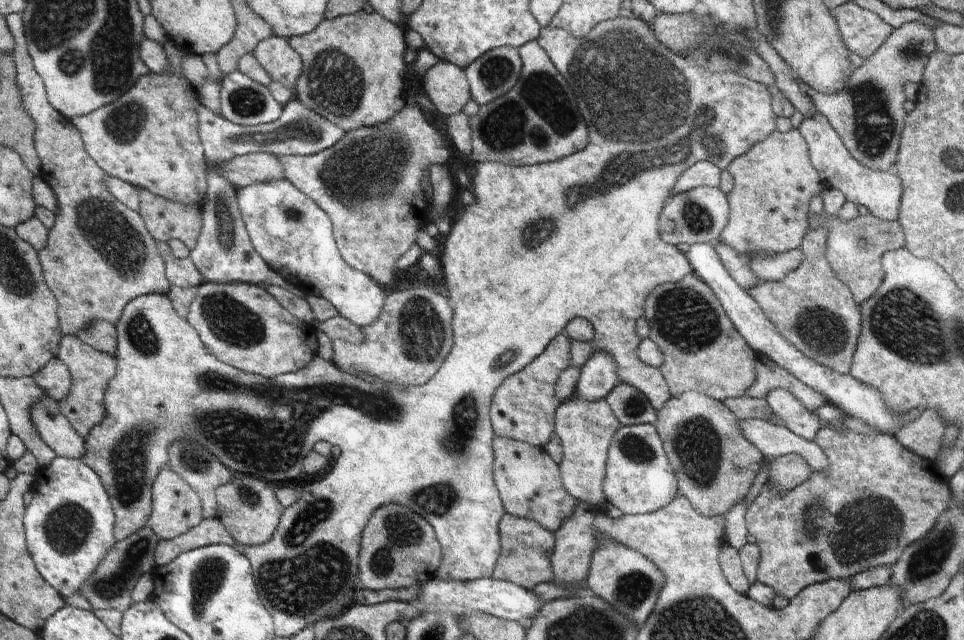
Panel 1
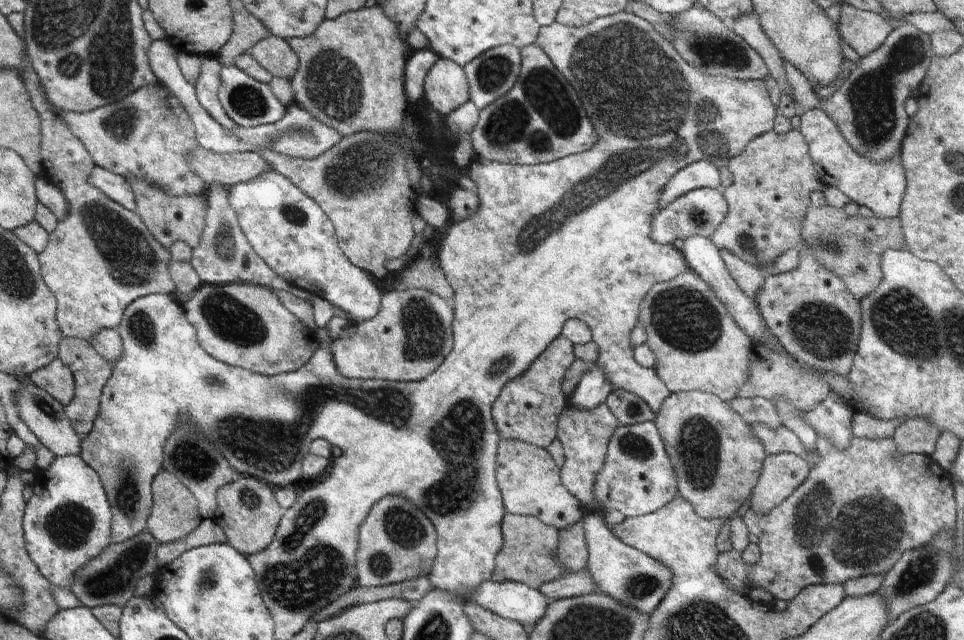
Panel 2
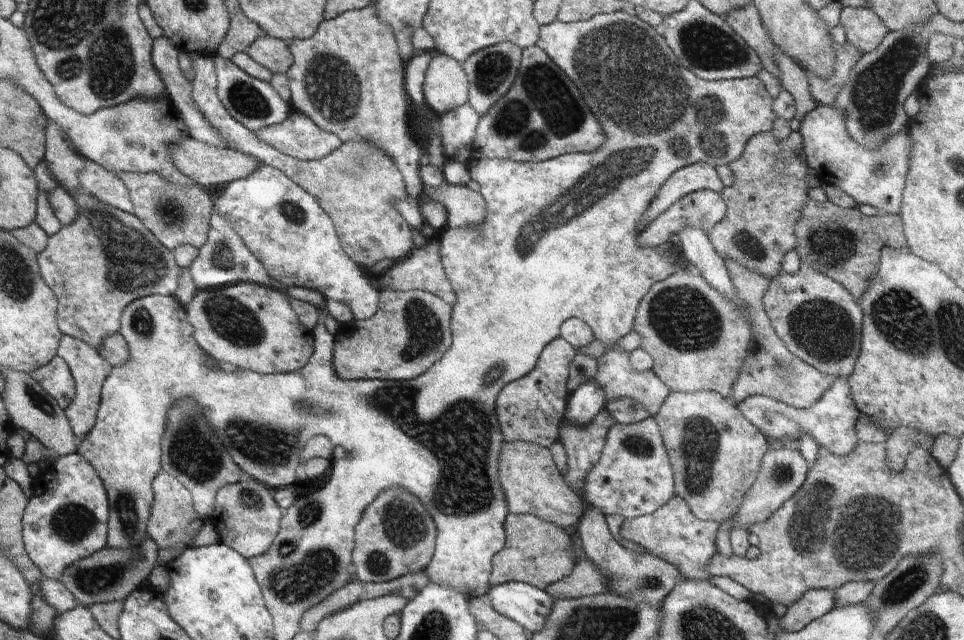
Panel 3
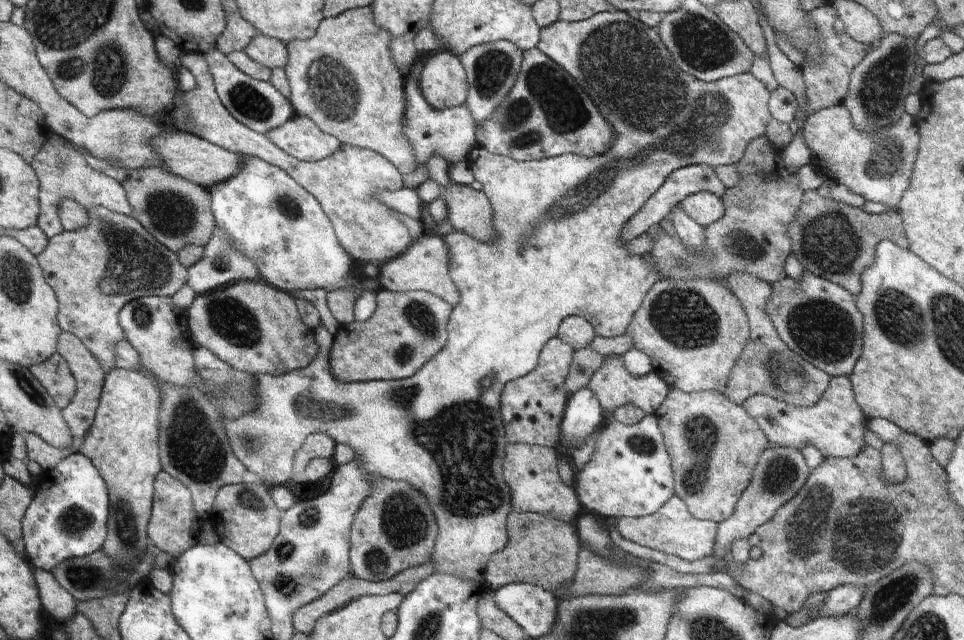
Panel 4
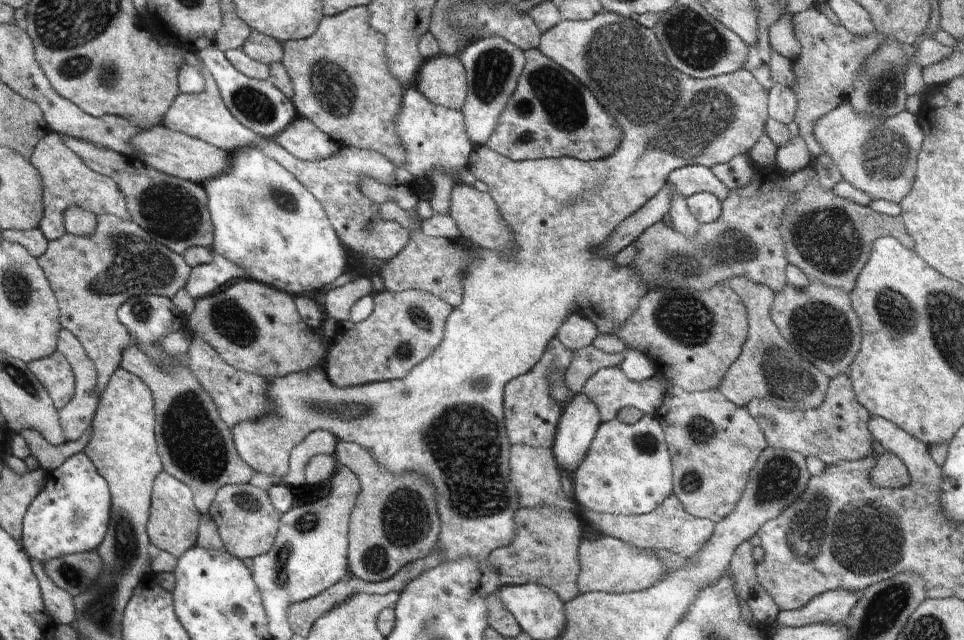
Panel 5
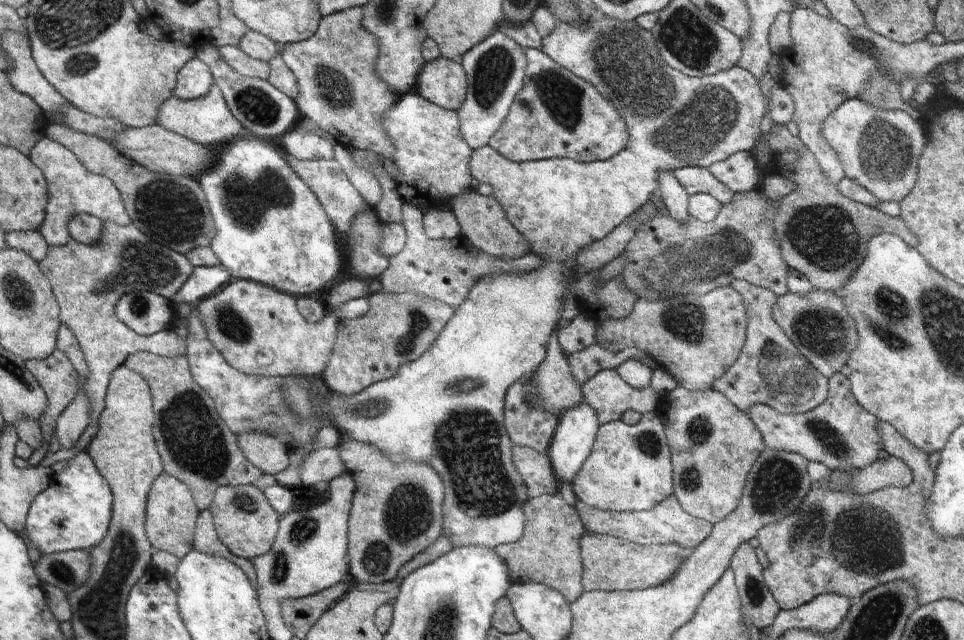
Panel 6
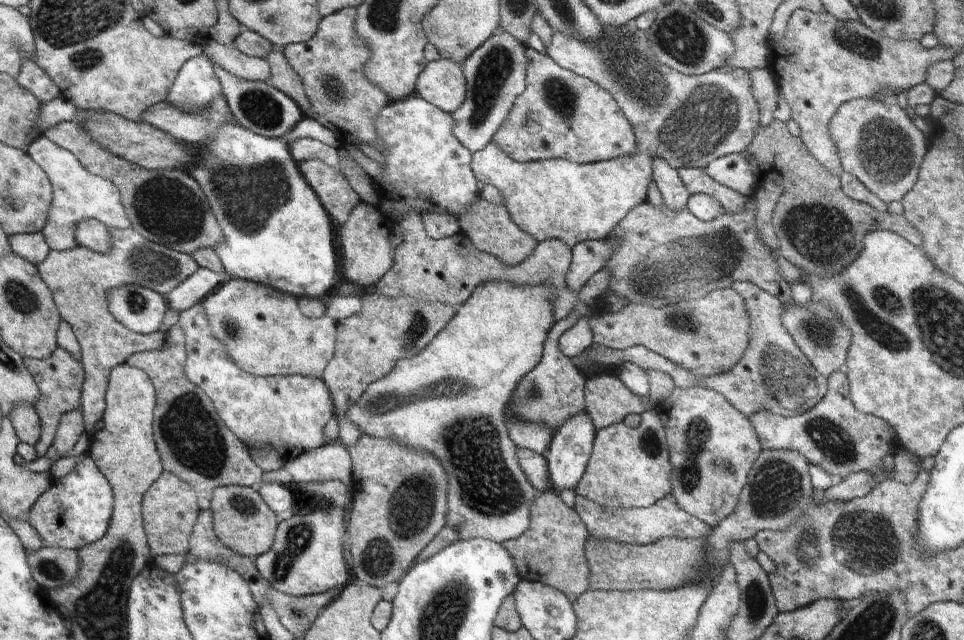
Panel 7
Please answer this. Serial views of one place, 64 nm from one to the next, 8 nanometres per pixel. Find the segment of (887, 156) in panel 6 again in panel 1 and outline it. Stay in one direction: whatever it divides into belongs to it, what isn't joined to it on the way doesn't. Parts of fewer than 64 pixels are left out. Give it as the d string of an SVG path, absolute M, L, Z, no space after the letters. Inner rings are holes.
M816 113L810 118L803 118L798 131L806 141L810 163L826 186L838 189L847 201L856 206L859 204L865 206L871 215L880 220L897 221L903 188L900 177L894 170L890 172L873 171L856 162L838 133L822 114Z

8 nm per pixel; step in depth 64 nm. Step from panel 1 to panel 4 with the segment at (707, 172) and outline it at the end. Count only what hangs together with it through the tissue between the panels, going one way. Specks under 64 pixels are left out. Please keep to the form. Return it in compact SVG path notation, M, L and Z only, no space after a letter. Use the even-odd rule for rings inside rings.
M707 164L688 165L675 170L662 183L662 186L643 204L643 207L626 223L622 232L623 241L630 242L633 238L650 230L650 228L659 226L660 221L663 218L668 218L672 209L692 193L708 191L721 198L726 189L713 167Z

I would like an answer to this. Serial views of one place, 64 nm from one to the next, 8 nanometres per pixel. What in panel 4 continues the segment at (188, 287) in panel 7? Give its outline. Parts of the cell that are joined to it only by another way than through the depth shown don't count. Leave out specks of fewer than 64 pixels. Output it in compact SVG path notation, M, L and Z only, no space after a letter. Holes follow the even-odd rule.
M216 224L215 229L211 232L211 239L203 249L205 255L188 268L187 283L197 295L223 288L236 281L262 281L261 274L257 271L253 260L246 255L241 255L241 252L237 251L232 243L229 243L229 236Z

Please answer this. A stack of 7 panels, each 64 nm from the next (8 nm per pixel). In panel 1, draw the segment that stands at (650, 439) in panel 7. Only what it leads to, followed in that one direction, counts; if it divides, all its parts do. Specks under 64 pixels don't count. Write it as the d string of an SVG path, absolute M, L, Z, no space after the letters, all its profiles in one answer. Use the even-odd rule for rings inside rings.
M644 423L621 426L607 452L603 493L607 506L618 508L624 515L643 515L668 506L679 492L676 476L654 425Z

